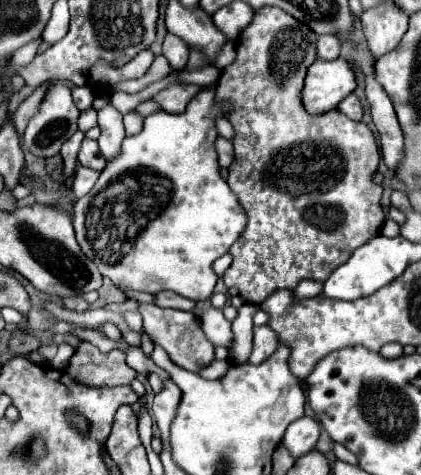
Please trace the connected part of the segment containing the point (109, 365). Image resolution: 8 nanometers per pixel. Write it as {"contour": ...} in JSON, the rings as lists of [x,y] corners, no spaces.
{"contour":[[[81,342],[77,346],[65,372],[77,384],[91,388],[131,384],[131,380],[137,376],[137,372],[127,366],[125,354],[121,350],[111,350],[103,354],[91,342]]]}

